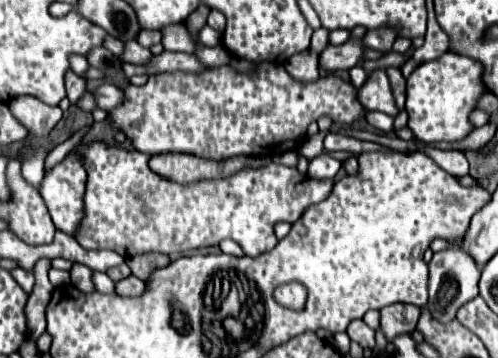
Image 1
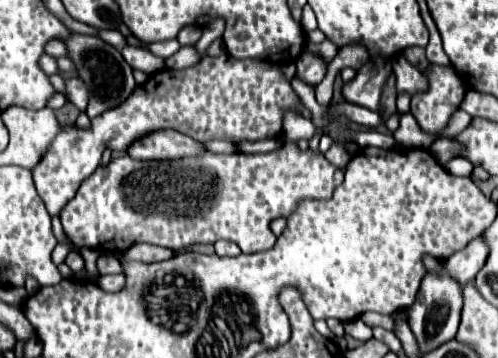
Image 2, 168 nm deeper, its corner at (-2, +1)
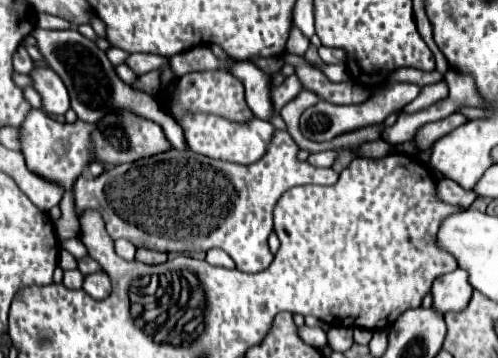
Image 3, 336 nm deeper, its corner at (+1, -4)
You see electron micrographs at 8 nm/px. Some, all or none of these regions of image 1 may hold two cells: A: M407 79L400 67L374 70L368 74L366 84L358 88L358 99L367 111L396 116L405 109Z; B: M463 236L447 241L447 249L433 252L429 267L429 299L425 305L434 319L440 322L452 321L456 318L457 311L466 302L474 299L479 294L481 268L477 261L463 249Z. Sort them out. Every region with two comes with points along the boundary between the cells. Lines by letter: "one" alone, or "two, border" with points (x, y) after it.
A: two, border (386, 70), (385, 74), (390, 85), (391, 95), (399, 110)
B: one

